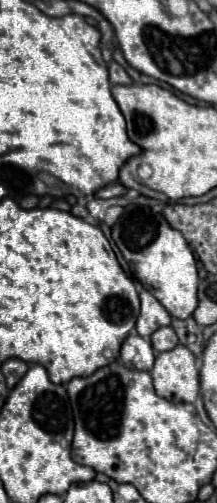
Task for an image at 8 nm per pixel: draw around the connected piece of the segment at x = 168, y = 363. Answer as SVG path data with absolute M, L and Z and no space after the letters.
M176 346L174 350L158 354L150 376L156 394L170 402L194 402L198 398L200 376L196 358L186 346Z

